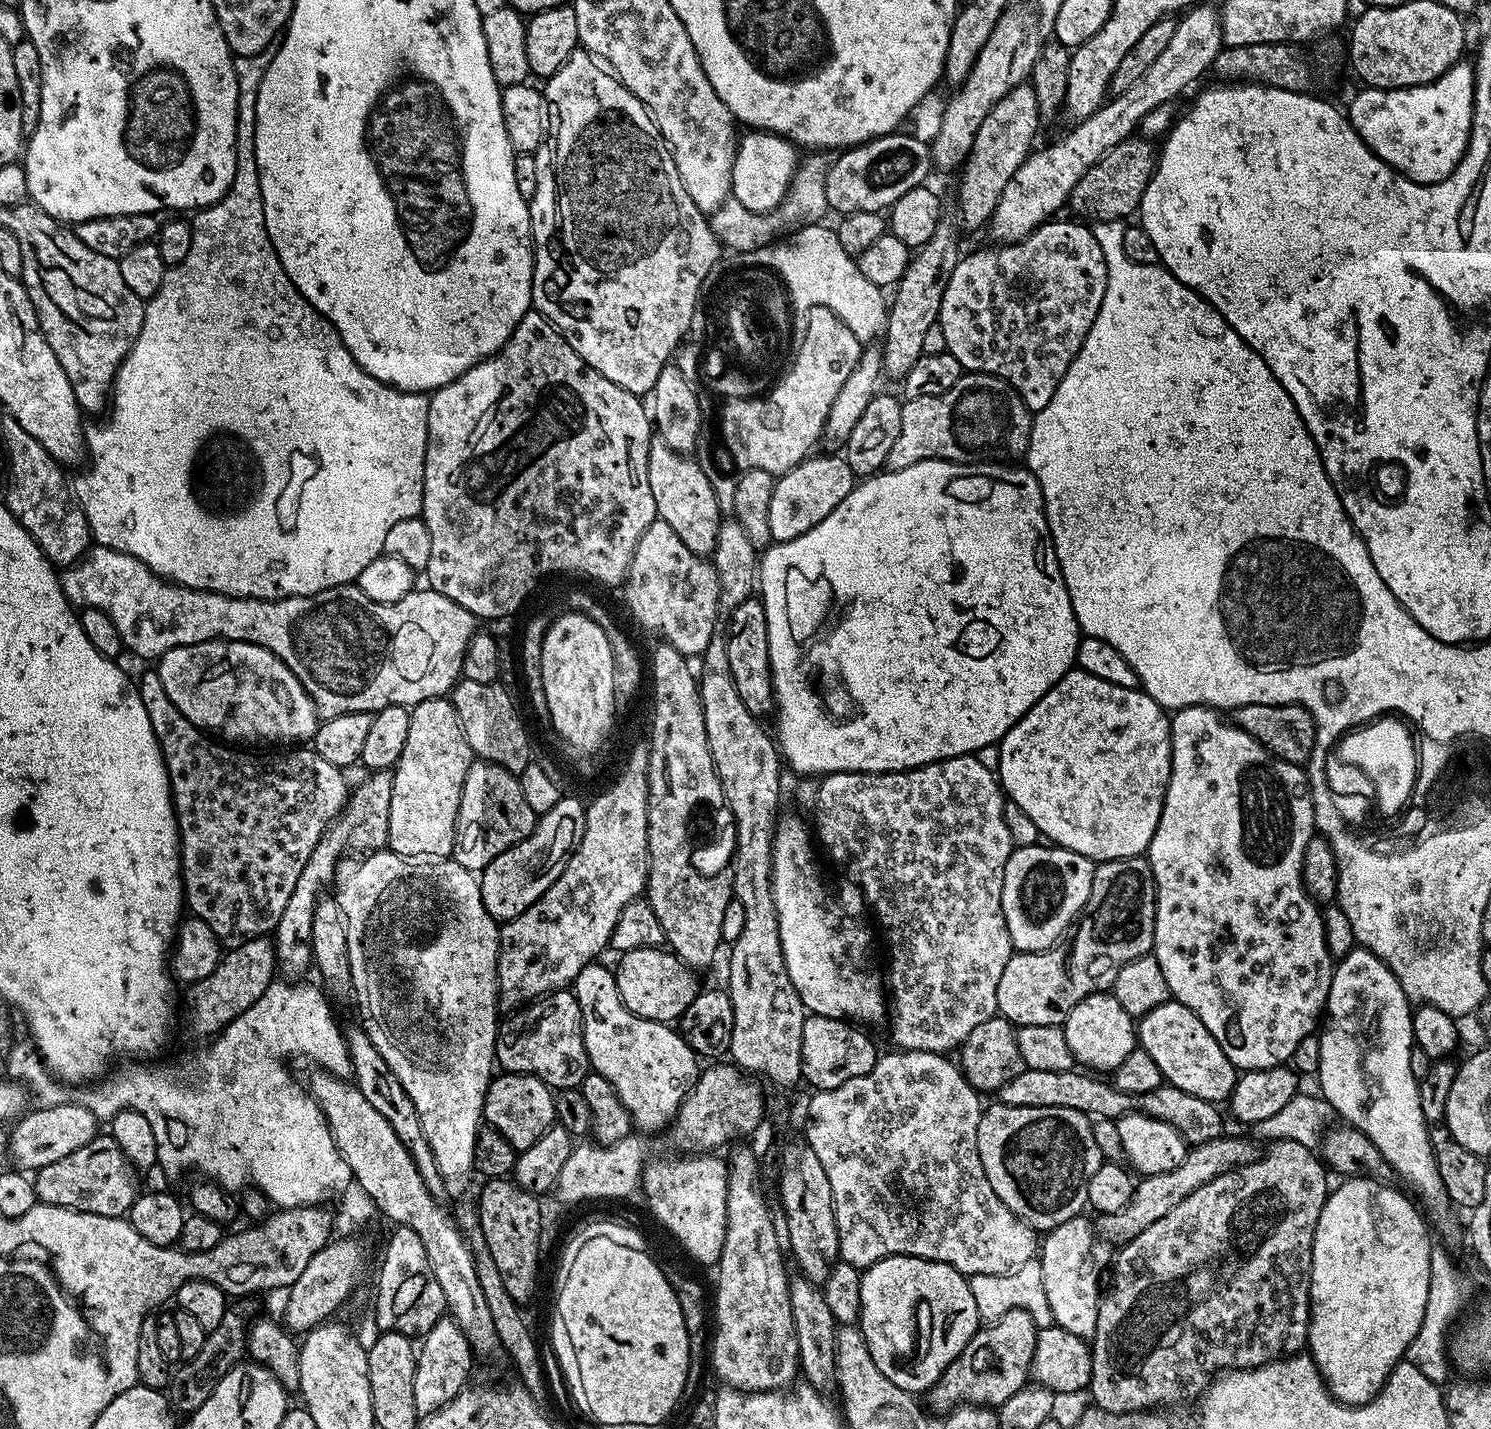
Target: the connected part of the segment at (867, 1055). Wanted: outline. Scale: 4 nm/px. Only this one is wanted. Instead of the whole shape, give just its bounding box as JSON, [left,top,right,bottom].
[800,1015,878,1092]

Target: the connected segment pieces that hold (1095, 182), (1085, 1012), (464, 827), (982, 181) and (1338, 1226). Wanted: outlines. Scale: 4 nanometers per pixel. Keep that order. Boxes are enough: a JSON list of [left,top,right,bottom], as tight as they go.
[[1070,138,1158,222],[1062,991,1138,1074],[451,759,538,874],[956,82,1042,228],[1306,1175,1434,1406]]

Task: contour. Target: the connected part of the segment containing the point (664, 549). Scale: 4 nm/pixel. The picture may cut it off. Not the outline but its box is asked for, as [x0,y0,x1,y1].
[622,519,721,658]

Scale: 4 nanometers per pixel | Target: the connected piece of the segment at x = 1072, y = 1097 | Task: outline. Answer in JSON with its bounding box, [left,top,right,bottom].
[998,1068,1225,1146]

